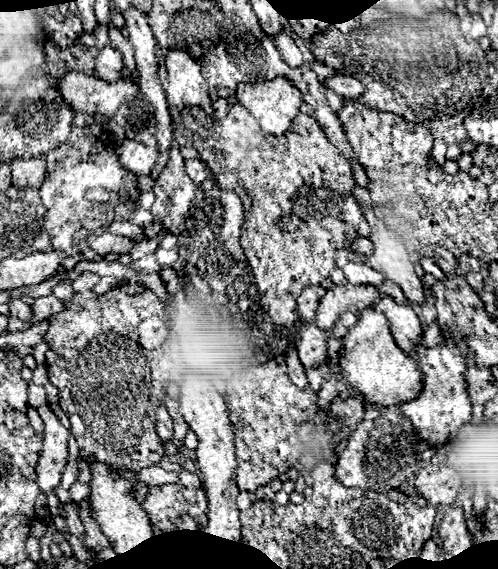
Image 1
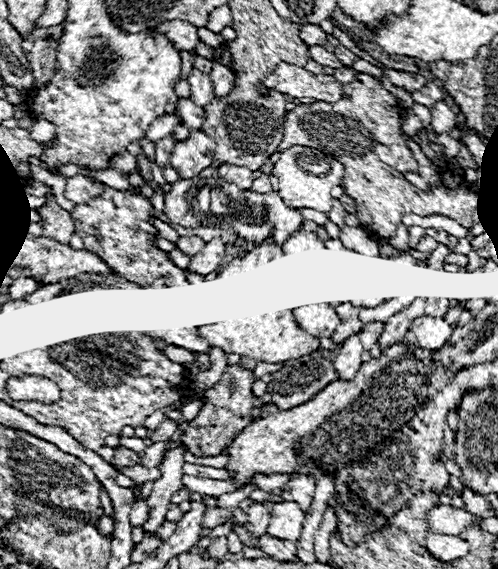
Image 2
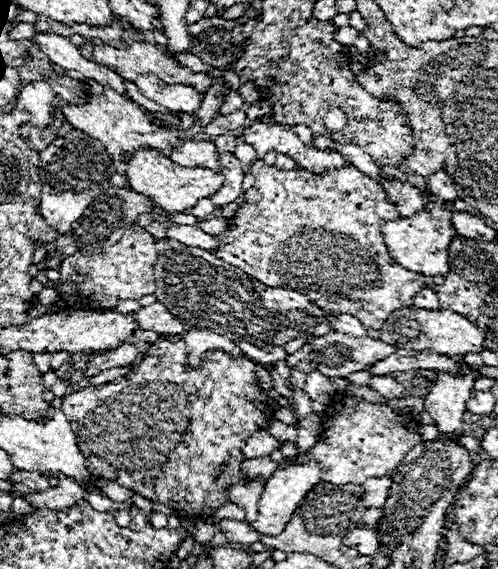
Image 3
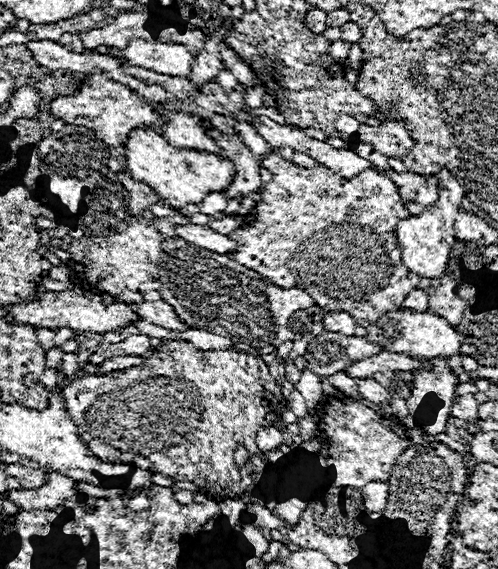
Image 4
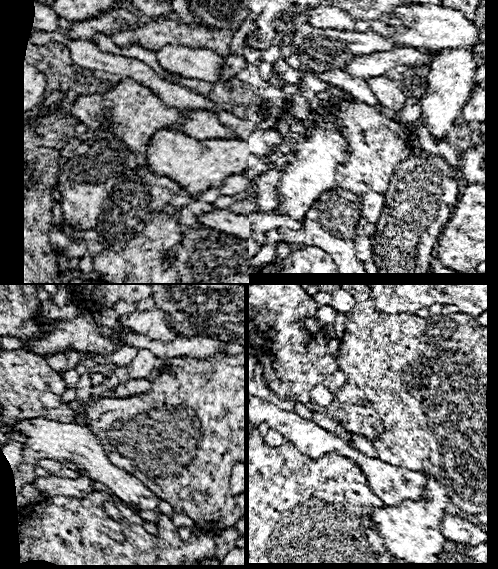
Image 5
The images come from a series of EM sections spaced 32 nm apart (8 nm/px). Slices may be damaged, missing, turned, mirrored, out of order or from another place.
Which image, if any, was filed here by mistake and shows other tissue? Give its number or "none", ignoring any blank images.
2

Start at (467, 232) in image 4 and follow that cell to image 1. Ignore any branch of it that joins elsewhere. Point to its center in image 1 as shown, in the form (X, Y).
(290, 54)

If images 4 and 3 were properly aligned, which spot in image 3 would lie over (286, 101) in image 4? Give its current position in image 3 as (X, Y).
(282, 100)

